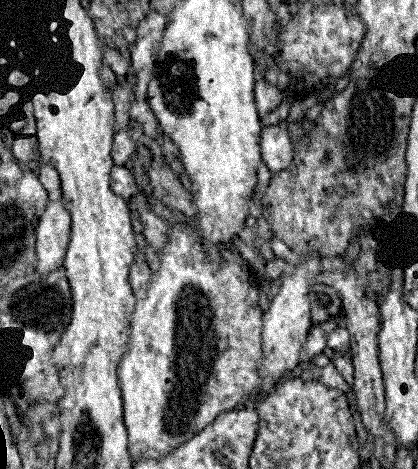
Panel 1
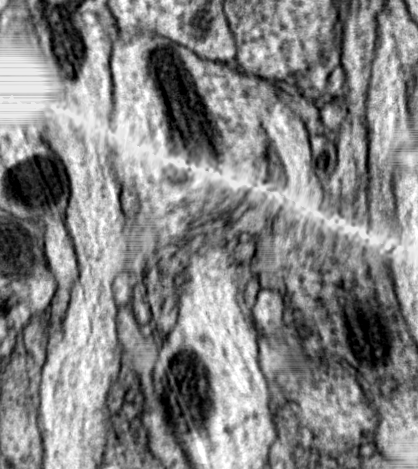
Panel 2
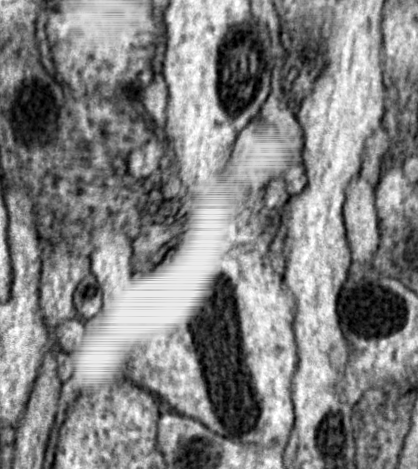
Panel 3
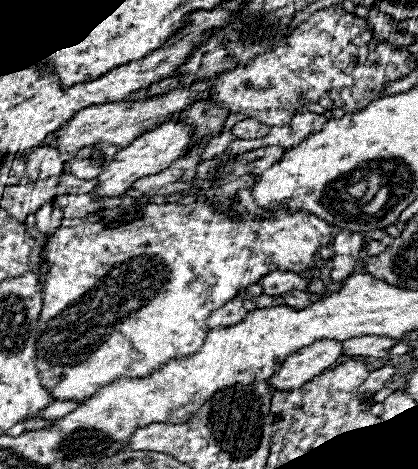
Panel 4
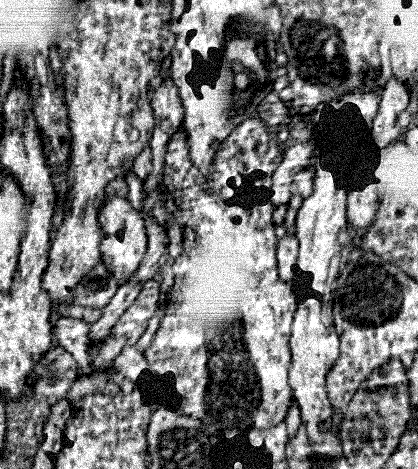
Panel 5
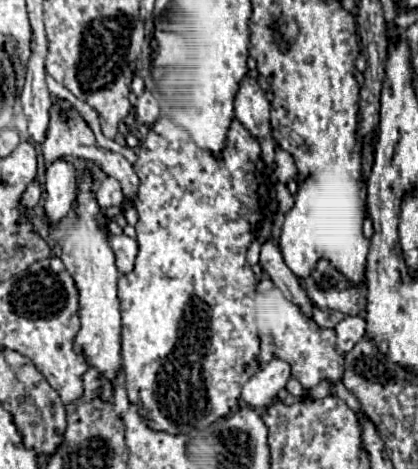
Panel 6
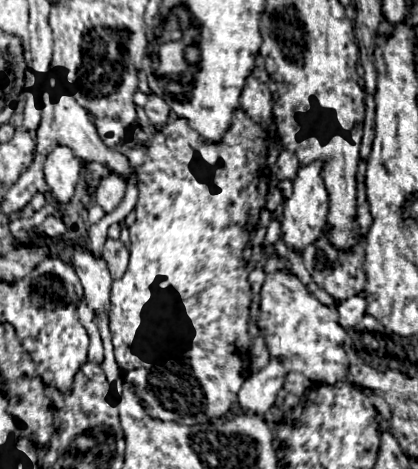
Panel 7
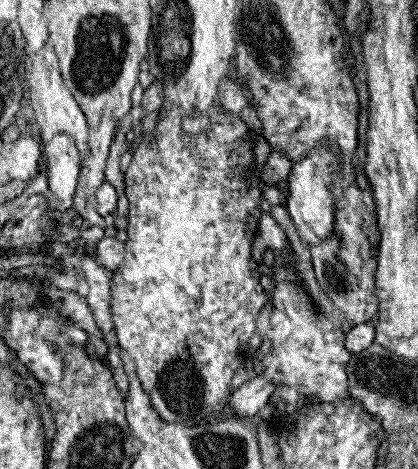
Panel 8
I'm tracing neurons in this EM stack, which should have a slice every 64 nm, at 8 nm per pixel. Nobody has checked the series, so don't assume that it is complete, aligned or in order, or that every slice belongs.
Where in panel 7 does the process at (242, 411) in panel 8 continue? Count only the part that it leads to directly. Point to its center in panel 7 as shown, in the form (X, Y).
(259, 394)

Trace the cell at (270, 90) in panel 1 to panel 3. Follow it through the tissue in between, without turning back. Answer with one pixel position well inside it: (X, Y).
(155, 97)

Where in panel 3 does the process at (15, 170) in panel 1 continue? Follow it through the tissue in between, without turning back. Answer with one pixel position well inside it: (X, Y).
(414, 168)

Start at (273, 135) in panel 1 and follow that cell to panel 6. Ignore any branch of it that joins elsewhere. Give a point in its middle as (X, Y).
(285, 170)

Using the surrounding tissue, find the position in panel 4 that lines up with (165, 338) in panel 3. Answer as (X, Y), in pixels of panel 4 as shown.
(93, 249)

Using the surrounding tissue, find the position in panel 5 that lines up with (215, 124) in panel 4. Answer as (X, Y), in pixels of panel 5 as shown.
(125, 186)

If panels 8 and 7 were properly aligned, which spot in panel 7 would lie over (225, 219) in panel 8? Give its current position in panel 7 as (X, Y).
(225, 220)

